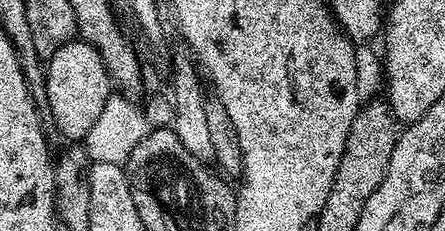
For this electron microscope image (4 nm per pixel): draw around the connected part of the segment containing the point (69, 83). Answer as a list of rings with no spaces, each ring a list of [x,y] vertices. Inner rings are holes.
[[[72,41],[61,45],[53,57],[46,60],[47,96],[50,111],[55,122],[55,131],[63,134],[67,141],[86,140],[89,129],[93,129],[97,117],[105,110],[105,101],[113,93],[111,78],[105,69],[105,61],[101,61],[101,53],[93,49],[93,45],[82,41]]]

